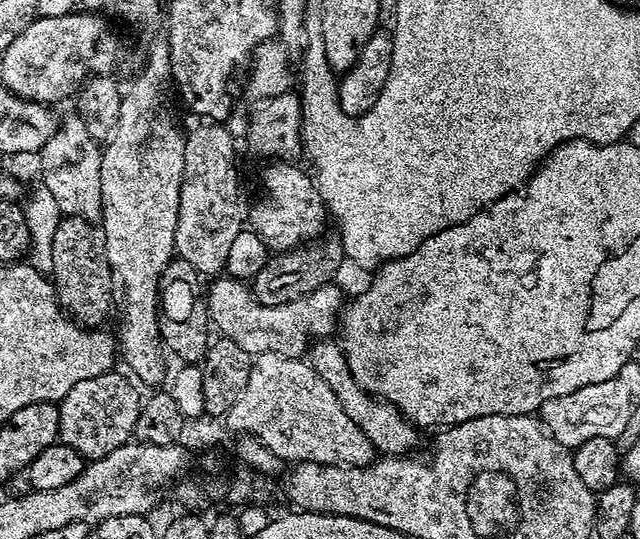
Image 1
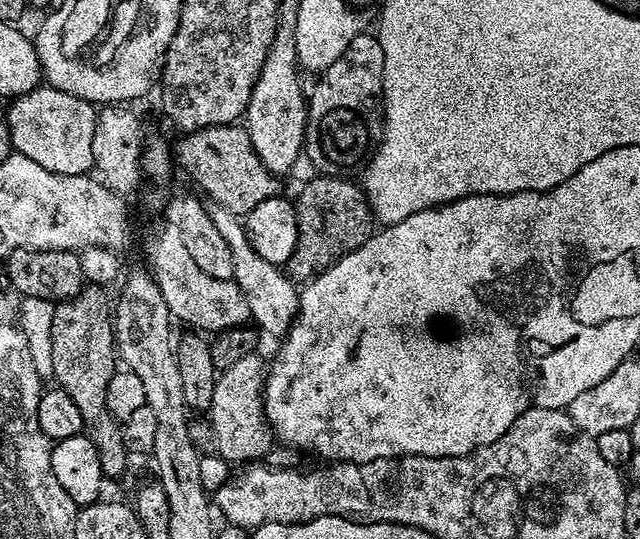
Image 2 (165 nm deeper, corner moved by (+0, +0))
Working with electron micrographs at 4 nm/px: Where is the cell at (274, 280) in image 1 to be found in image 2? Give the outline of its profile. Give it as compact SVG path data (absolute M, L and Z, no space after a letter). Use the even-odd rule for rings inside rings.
M316 175L312 181L299 185L300 193L294 196L298 240L288 259L286 272L293 281L307 282L319 272L325 272L336 260L358 250L362 242L372 237L374 217L364 198L361 185L339 176Z

